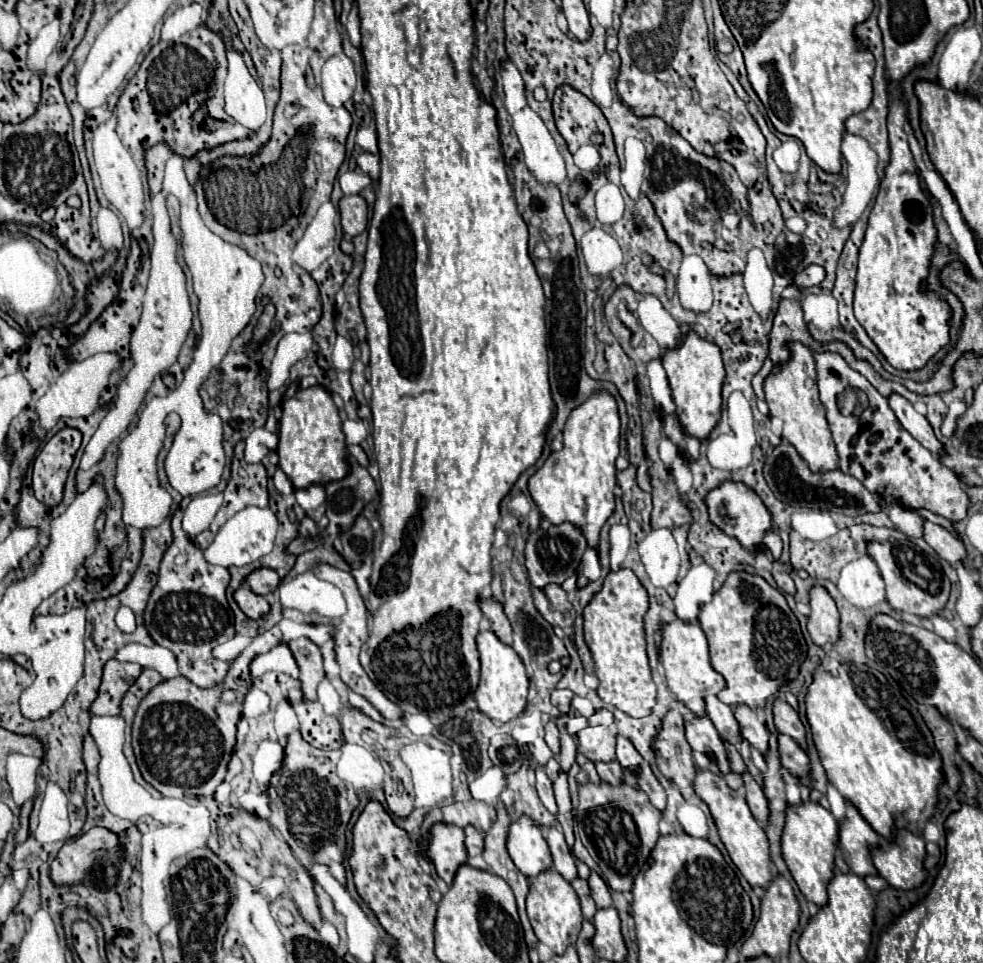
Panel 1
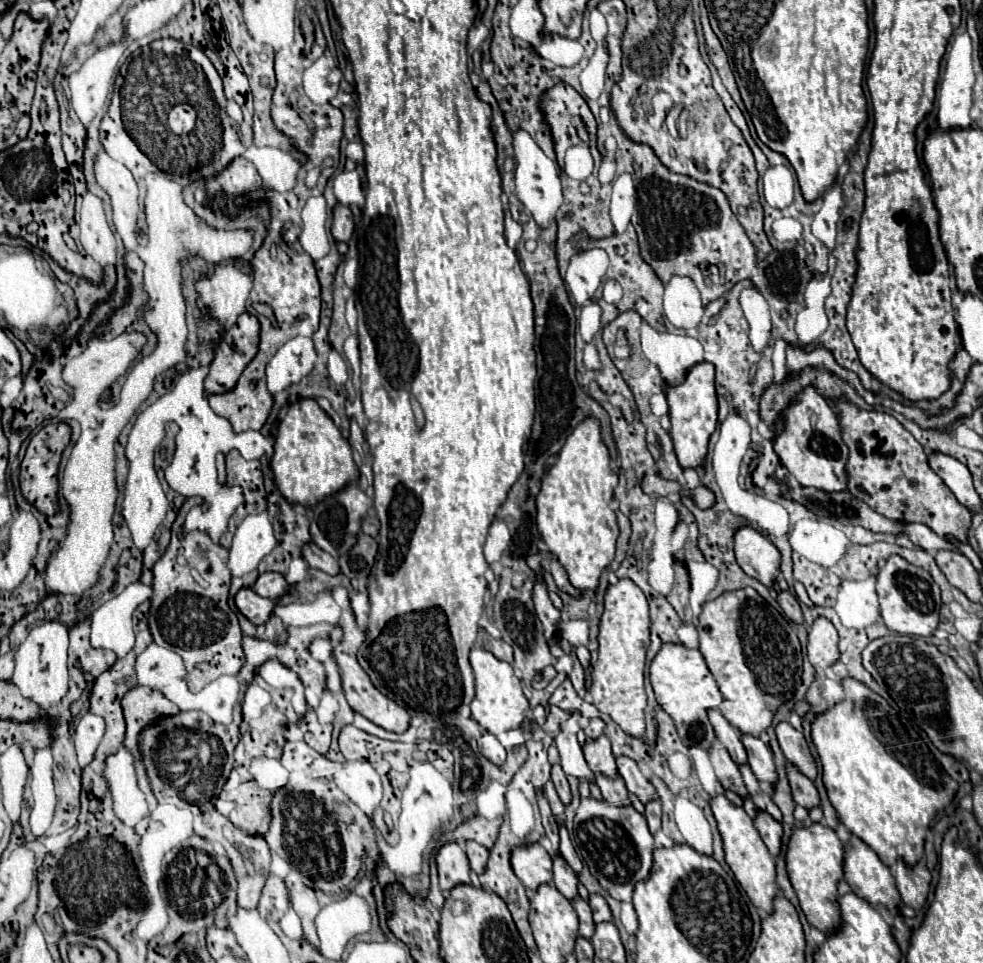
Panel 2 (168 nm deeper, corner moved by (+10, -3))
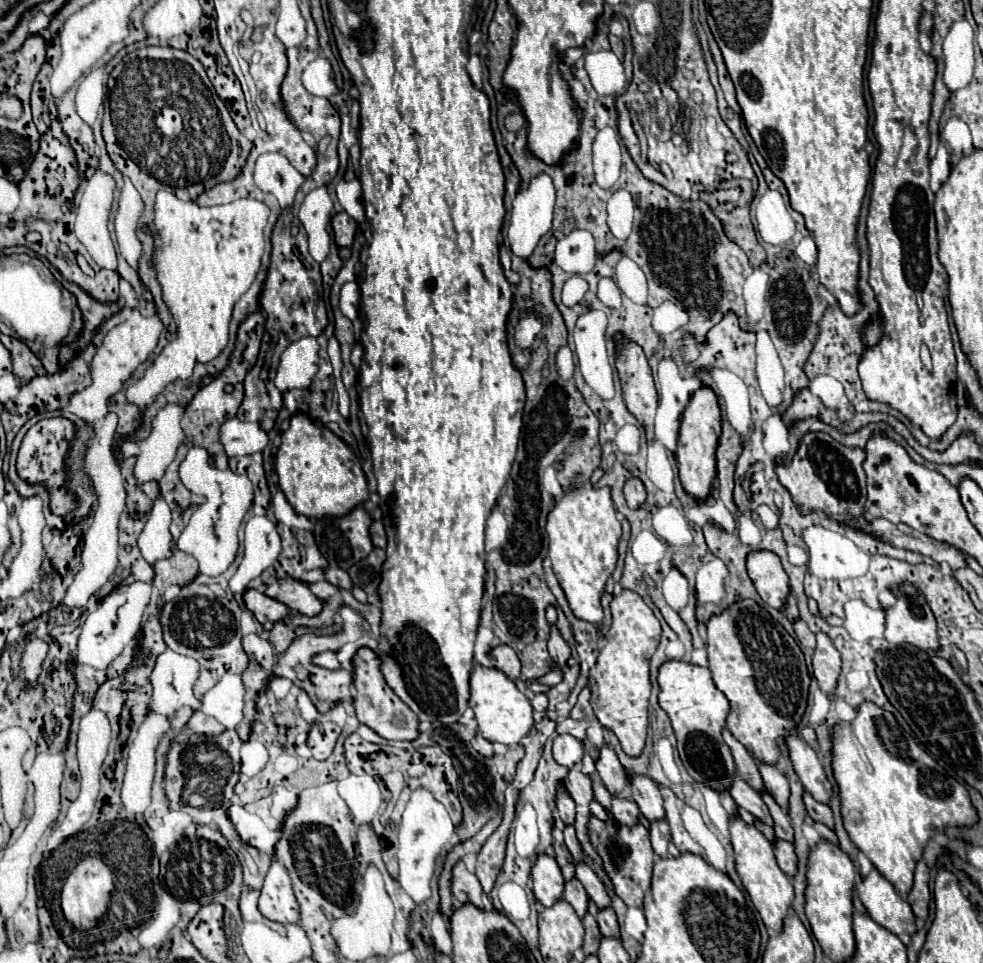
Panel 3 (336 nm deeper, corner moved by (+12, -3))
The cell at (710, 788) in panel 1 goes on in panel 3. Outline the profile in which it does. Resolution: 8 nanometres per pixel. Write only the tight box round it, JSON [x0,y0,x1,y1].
[730,816,794,934]

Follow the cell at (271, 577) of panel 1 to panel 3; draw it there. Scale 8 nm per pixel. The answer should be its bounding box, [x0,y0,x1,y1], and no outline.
[266,578,322,616]

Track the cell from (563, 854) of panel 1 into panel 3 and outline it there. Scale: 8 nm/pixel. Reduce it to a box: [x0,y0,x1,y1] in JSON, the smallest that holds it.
[564,880,588,918]

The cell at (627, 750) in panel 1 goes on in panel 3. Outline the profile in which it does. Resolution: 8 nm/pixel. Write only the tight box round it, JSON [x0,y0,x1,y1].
[630,776,666,822]

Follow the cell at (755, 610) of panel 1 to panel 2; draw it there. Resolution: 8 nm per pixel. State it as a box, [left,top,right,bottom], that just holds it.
[696,586,802,736]

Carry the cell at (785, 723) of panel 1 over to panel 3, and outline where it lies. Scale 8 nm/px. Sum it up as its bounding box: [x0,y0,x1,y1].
[786,734,832,804]

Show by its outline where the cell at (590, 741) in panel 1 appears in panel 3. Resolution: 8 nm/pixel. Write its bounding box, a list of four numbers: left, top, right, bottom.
[596,746,628,796]

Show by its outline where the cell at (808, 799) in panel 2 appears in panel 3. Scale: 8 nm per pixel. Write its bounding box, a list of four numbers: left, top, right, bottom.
[804,794,834,830]

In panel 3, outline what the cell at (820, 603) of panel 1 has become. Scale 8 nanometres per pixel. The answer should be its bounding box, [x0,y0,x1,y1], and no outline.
[812,632,840,698]

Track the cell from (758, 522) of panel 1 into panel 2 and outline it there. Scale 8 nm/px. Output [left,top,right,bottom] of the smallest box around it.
[734,524,780,586]

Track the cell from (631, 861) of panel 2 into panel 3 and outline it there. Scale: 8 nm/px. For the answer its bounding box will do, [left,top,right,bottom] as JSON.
[590,816,654,908]

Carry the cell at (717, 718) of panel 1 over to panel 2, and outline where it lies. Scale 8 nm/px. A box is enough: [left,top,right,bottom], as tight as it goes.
[708,708,746,764]

